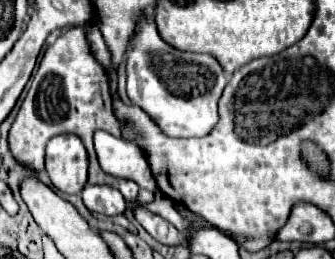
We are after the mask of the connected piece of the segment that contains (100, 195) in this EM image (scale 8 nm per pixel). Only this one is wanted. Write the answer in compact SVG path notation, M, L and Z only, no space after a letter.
M87 184L83 188L83 202L91 212L105 214L105 216L115 216L125 212L125 198L117 188L111 188L107 184Z

